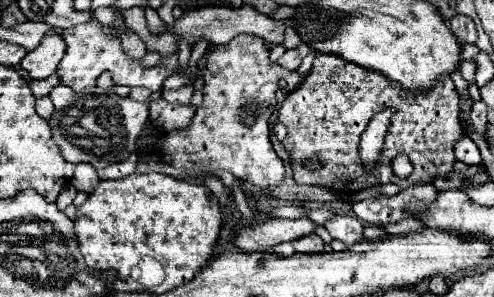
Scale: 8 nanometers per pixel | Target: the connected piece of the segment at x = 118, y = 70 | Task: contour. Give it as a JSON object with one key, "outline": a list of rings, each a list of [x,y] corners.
{"outline":[[[91,20],[87,23],[76,25],[73,28],[62,31],[62,37],[67,45],[67,53],[57,69],[57,75],[61,79],[61,83],[69,85],[73,91],[83,91],[87,87],[95,85],[95,79],[103,73],[109,71],[113,81],[117,85],[127,85],[127,87],[147,87],[151,91],[159,91],[163,87],[165,77],[173,75],[179,71],[179,63],[175,57],[167,57],[161,59],[161,63],[157,67],[145,69],[139,61],[129,59],[127,55],[123,55],[123,47],[119,38],[113,35],[107,35],[107,31],[103,29],[97,20]]]}

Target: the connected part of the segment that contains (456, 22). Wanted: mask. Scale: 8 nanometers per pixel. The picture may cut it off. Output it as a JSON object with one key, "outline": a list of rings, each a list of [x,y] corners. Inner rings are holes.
{"outline":[[[455,15],[455,17],[449,21],[449,27],[451,27],[451,31],[455,33],[455,37],[457,37],[461,43],[475,43],[475,41],[477,41],[475,25],[473,25],[473,21],[471,21],[467,15]]]}

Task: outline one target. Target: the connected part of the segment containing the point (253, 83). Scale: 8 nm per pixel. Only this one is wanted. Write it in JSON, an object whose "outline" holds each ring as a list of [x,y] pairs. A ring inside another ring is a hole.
{"outline":[[[237,35],[227,45],[219,45],[219,47],[211,45],[207,49],[207,61],[205,61],[205,69],[201,75],[205,81],[203,103],[201,107],[197,107],[189,127],[163,133],[157,145],[161,161],[177,169],[203,169],[203,171],[225,169],[225,171],[231,171],[235,177],[249,181],[257,187],[281,185],[285,177],[285,169],[283,169],[283,161],[277,157],[273,143],[269,139],[271,135],[269,119],[277,105],[275,93],[279,89],[279,79],[285,75],[287,75],[285,67],[281,67],[279,63],[271,63],[269,47],[261,41],[261,37]]]}

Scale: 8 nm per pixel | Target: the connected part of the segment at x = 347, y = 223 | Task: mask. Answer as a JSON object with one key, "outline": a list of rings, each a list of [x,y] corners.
{"outline":[[[335,217],[335,219],[327,221],[325,227],[327,227],[327,231],[331,233],[333,239],[343,241],[347,247],[351,247],[351,245],[355,245],[355,243],[365,239],[363,237],[363,229],[365,227],[355,217]]]}

